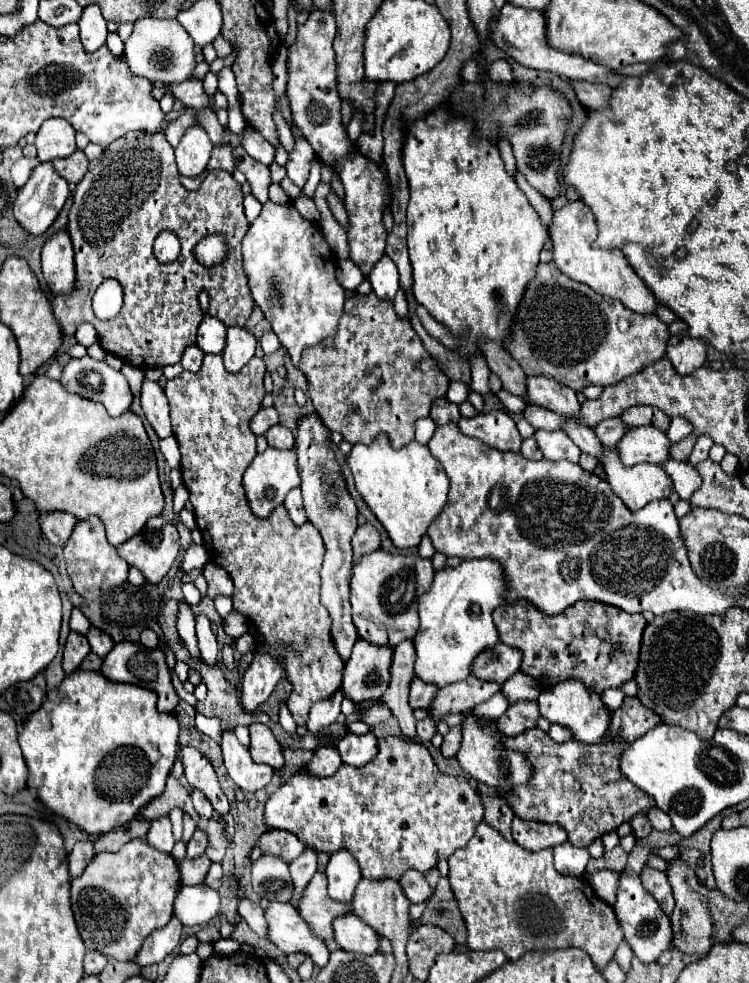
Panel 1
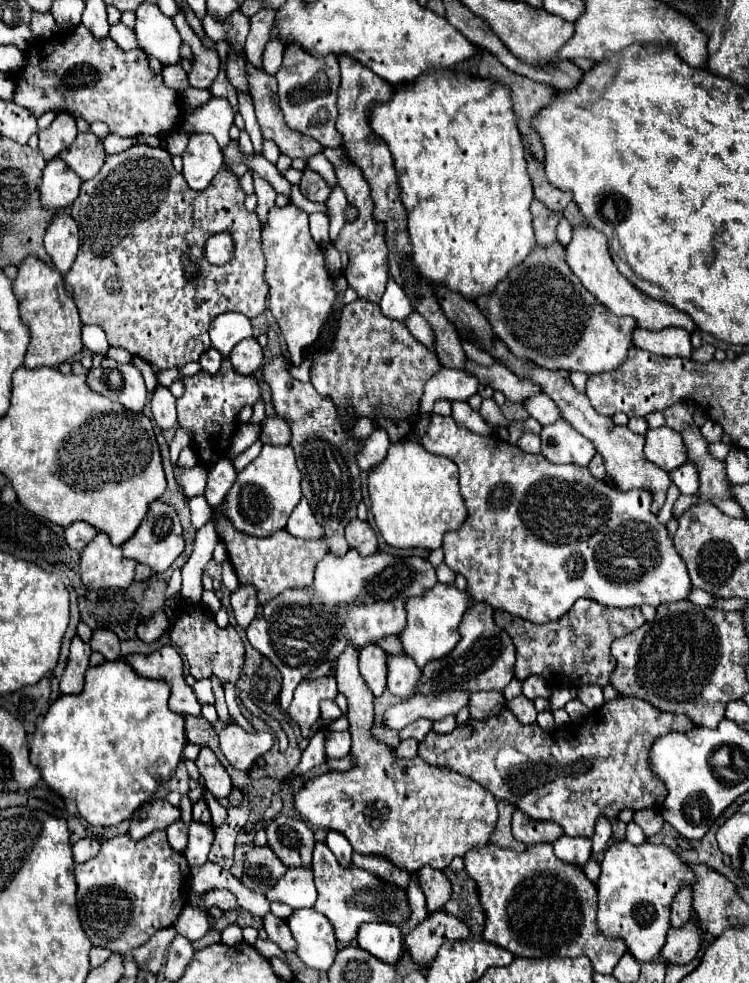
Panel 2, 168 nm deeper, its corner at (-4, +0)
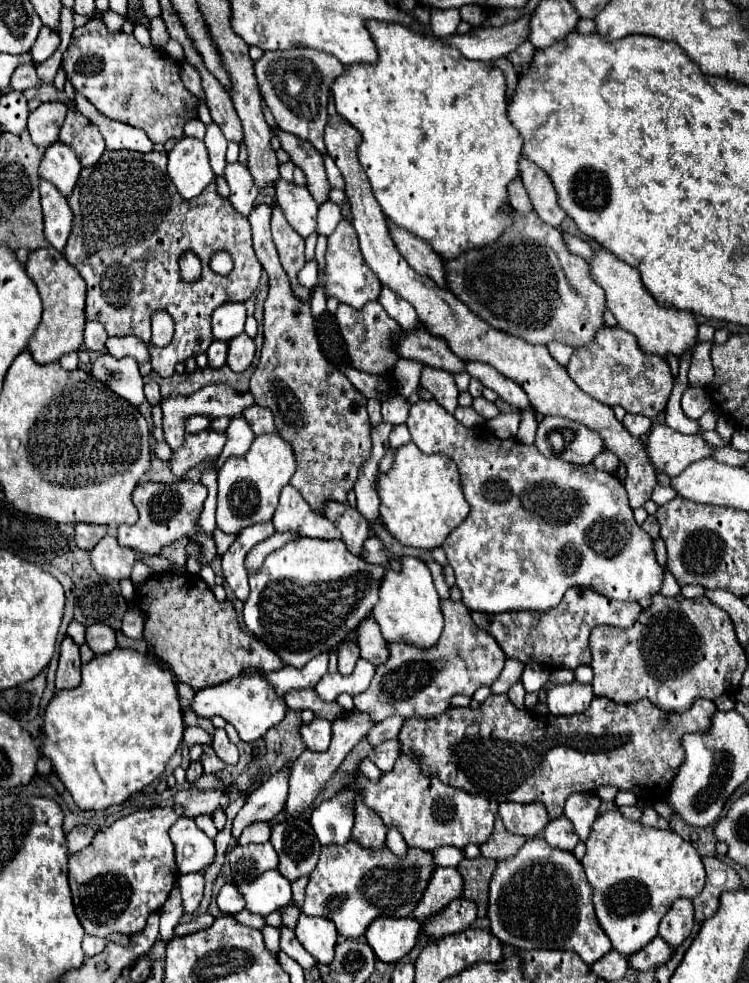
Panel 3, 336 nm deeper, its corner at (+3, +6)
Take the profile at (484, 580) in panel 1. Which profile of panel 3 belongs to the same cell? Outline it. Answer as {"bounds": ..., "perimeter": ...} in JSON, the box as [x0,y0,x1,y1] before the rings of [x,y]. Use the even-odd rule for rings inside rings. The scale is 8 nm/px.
{"bounds":[364,537,444,647],"perimeter":[[[370,537],[364,545],[364,559],[370,559],[370,563],[380,563],[386,567],[386,577],[382,581],[380,589],[380,601],[378,609],[374,609],[374,621],[380,625],[382,635],[386,641],[396,643],[408,643],[414,647],[432,647],[440,639],[444,617],[440,611],[440,595],[436,593],[434,581],[430,571],[426,569],[426,563],[422,563],[416,557],[398,557],[392,555],[382,547],[382,543],[376,537]],[[398,559],[402,563],[402,571],[394,573],[388,571],[388,561]]]}

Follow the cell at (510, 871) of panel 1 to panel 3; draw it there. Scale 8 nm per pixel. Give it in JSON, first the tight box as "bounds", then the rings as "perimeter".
{"bounds":[488,837,610,965],"perimeter":[[[542,837],[528,839],[524,847],[506,859],[496,861],[496,871],[490,879],[490,903],[488,903],[490,931],[504,945],[516,949],[548,949],[548,951],[574,951],[582,957],[586,965],[594,965],[610,949],[610,939],[602,933],[594,917],[594,907],[590,901],[590,883],[586,881],[582,863],[566,851],[552,849]]]}

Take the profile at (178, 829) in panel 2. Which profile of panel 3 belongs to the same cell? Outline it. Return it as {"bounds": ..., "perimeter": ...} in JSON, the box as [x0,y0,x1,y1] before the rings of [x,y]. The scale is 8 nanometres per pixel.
{"bounds":[170,817,214,873],"perimeter":[[[180,817],[170,827],[170,839],[180,873],[198,873],[214,859],[214,841],[196,827],[194,819]]]}

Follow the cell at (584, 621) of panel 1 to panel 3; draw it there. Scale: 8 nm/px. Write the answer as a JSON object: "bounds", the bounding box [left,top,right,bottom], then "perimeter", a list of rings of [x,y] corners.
{"bounds":[472,587,642,669],"perimeter":[[[572,587],[566,591],[558,607],[544,613],[472,613],[474,623],[494,635],[508,659],[518,659],[522,663],[534,661],[548,669],[576,669],[580,665],[590,665],[588,635],[598,625],[634,625],[642,607],[636,601],[620,603],[610,601],[592,589]]]}

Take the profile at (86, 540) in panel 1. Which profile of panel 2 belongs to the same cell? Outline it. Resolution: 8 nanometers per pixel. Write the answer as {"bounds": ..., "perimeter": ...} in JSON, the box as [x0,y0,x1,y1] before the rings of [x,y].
{"bounds":[81,533,135,589],"perimeter":[[[97,533],[97,537],[81,551],[81,579],[87,589],[125,589],[133,583],[135,565],[135,561],[123,557],[121,547],[113,545],[105,533]]]}

